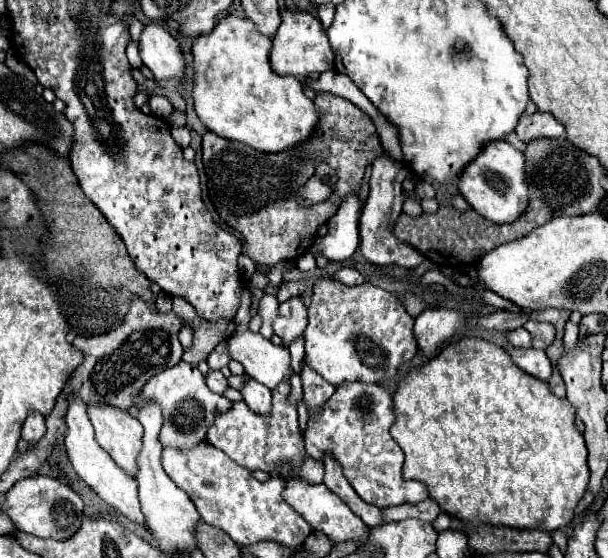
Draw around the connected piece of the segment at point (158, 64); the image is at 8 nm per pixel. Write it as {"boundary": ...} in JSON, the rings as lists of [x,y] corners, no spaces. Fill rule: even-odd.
{"boundary":[[[147,24],[139,38],[139,56],[153,72],[155,80],[173,80],[187,76],[187,62],[181,44],[163,26]]]}

